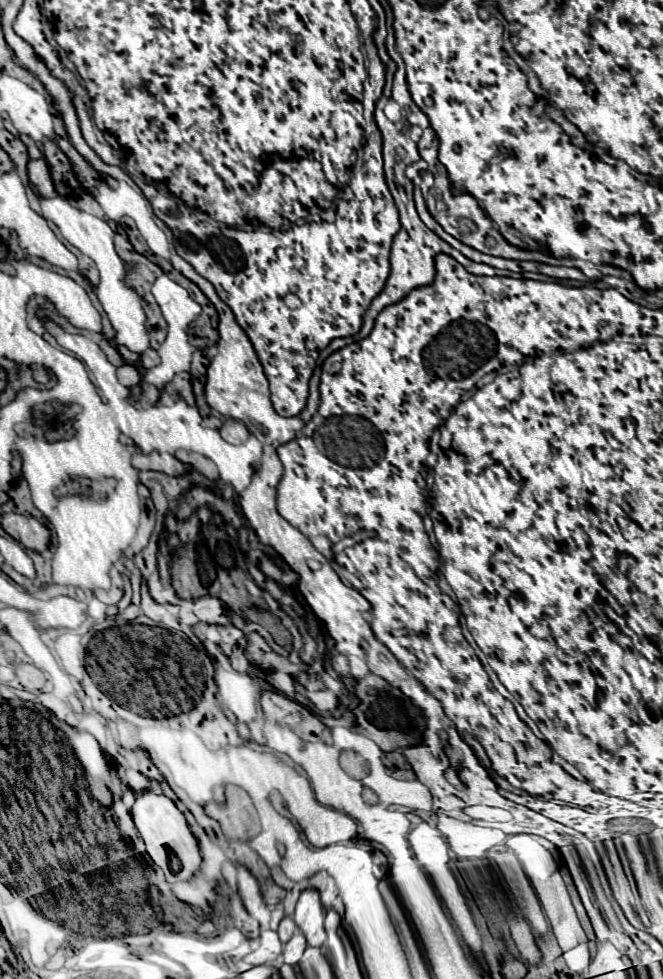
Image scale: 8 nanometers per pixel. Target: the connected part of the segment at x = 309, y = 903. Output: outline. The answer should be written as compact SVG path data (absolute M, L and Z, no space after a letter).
M305 888L299 896L299 902L293 912L293 920L299 930L305 934L309 946L323 946L325 942L325 908L321 904L319 892L315 888Z

